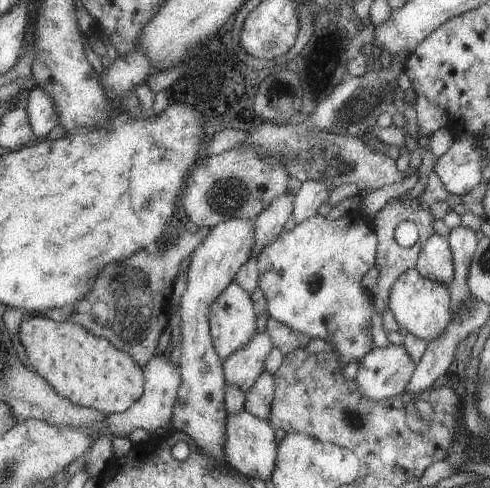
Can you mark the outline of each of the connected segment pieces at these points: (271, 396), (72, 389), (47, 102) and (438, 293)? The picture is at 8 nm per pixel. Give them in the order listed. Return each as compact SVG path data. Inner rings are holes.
M263 372L259 380L245 393L245 410L264 420L270 416L272 401L275 400L277 382L270 372Z
M30 314L19 328L21 343L34 372L52 385L60 396L75 405L106 414L127 411L143 395L144 369L132 356L103 338L96 338L87 328L68 321L54 321L40 314Z
M34 87L26 102L32 134L37 138L46 136L58 124L58 112L54 100L41 88Z
M416 268L408 269L398 276L398 280L392 285L389 304L396 322L402 328L406 328L410 337L416 339L432 340L438 339L442 332L446 332L451 320L451 298L449 286L428 280L417 271Z

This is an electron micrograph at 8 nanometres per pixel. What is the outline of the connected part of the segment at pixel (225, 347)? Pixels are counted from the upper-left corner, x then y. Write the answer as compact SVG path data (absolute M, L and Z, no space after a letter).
M233 281L223 294L212 302L208 320L214 337L215 349L222 361L228 359L234 352L244 348L256 335L256 312L252 306L252 299L246 294L247 289Z

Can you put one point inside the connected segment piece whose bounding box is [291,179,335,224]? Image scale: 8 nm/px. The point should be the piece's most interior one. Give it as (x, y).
(311, 195)

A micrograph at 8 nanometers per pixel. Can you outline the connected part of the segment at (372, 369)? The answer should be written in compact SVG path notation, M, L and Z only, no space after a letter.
M403 344L376 347L359 360L356 384L361 396L368 400L386 400L404 393L416 365Z

